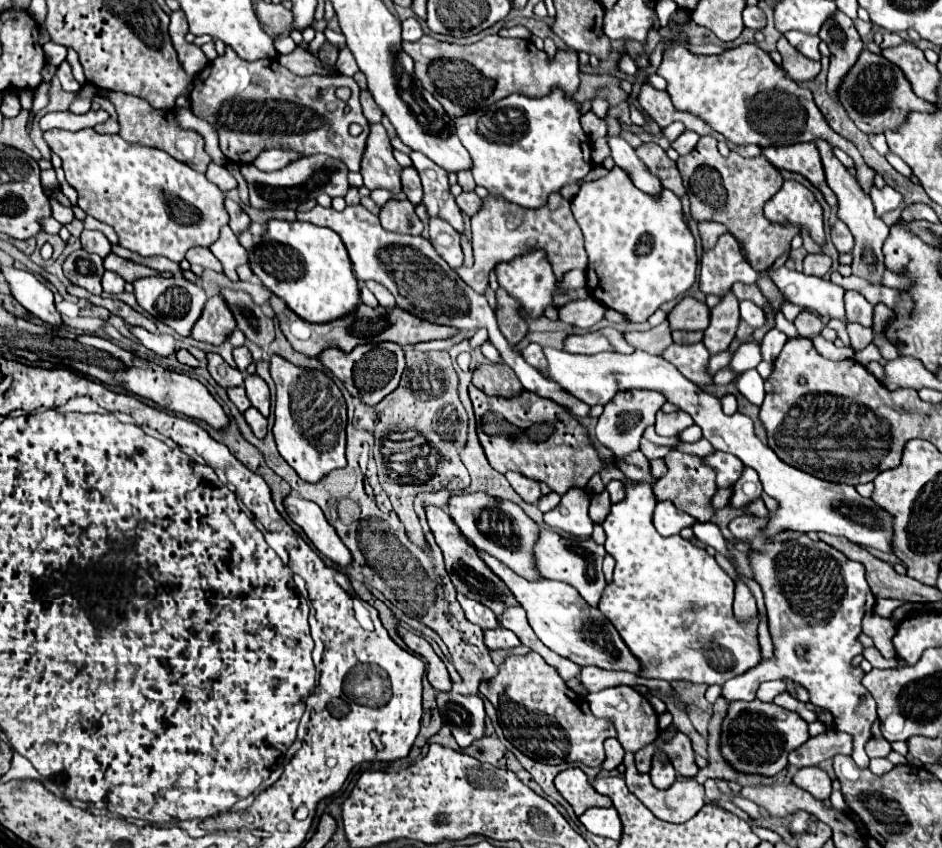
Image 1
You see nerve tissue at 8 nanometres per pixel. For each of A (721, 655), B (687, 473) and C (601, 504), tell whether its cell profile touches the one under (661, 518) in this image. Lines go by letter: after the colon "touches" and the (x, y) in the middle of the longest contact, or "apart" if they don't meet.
A: touches (655, 525)
B: touches (679, 508)
C: apart

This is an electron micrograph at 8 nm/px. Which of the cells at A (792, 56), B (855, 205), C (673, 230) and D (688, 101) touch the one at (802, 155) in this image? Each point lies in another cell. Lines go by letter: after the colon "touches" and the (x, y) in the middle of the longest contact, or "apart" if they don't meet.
A: apart
B: touches (824, 172)
C: apart
D: touches (787, 144)

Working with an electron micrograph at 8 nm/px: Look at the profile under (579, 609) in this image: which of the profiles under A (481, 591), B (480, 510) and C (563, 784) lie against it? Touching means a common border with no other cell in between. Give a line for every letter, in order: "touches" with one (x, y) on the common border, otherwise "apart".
A: touches (499, 577)
B: touches (509, 567)
C: apart

